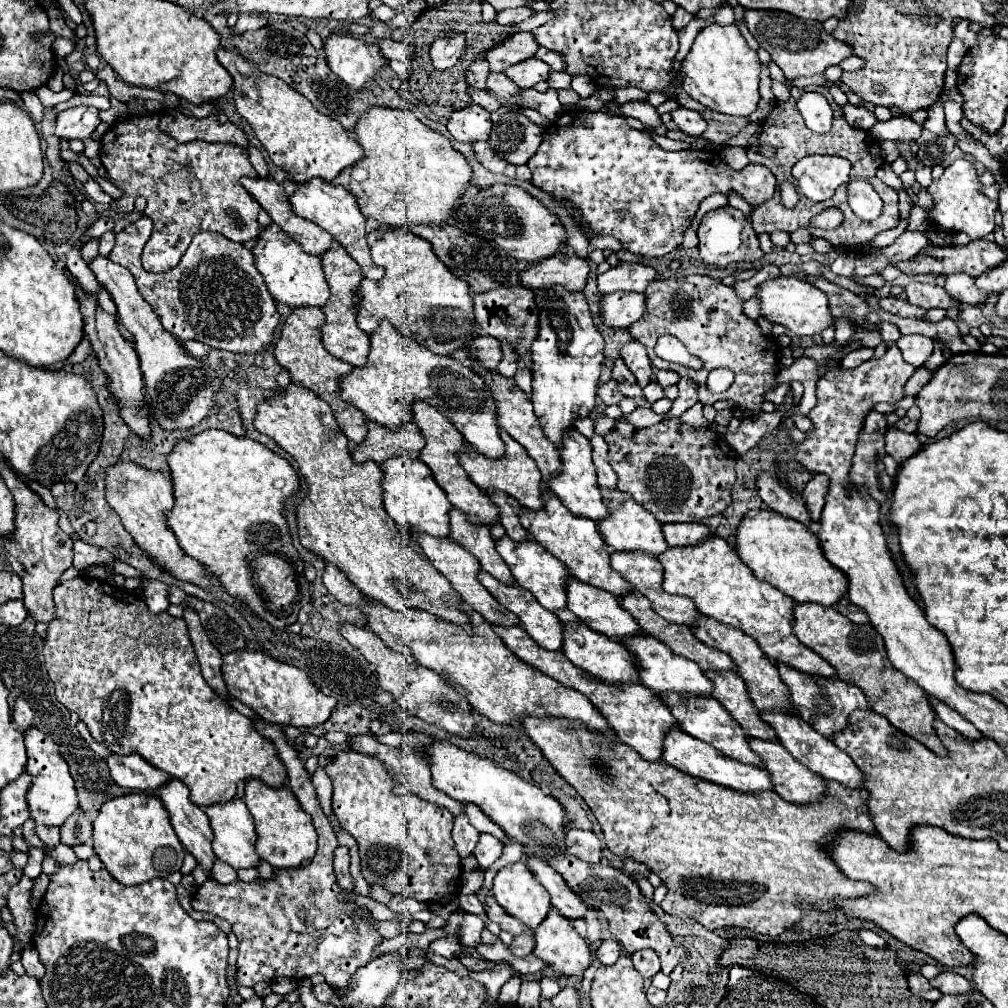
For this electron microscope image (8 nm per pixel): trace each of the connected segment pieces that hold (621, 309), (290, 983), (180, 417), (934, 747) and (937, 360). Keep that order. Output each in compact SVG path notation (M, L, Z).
M608 293L602 297L602 317L608 327L626 329L638 321L646 311L646 295L644 293Z
M278 978L271 983L273 993L286 995L297 988L296 981L290 978Z
M96 255L88 263L88 267L94 271L98 281L112 295L112 299L118 307L120 323L136 337L134 349L138 353L138 359L142 361L144 387L146 387L146 397L148 397L150 409L152 409L152 417L166 431L176 431L176 429L186 431L186 429L200 425L208 415L212 415L218 409L216 393L222 391L220 375L212 367L202 363L202 359L192 357L182 347L180 339L162 327L160 317L138 293L134 277L126 267L122 267L118 263L110 263L110 259L102 257L102 255Z
M798 603L794 607L794 619L796 619L794 633L800 637L800 641L806 647L810 647L812 651L820 653L820 657L824 657L836 669L836 673L838 673L838 677L842 677L842 681L854 683L856 687L860 687L866 693L872 711L878 711L896 729L904 731L906 735L914 737L920 743L924 743L936 755L940 755L940 757L948 755L948 749L940 743L940 739L934 731L936 713L930 705L928 695L924 693L924 689L920 689L914 681L904 677L890 663L884 641L870 623L866 623L866 625L852 623L846 615L838 613L836 607L824 607L824 605L816 605L816 603L802 603L802 605Z
M934 339L934 353L932 353L930 359L924 363L924 367L926 367L926 369L936 369L936 367L940 367L944 361L946 361L946 359L942 357L942 343L940 343L940 339Z

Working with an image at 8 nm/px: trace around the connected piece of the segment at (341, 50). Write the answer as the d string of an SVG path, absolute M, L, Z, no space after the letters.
M330 35L326 41L326 61L350 89L364 89L368 81L380 77L386 65L378 45L354 39L350 35Z

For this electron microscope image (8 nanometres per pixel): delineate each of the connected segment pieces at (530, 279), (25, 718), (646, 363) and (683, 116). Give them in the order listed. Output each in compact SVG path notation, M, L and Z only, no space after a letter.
M558 253L540 263L530 263L520 273L520 285L530 289L550 289L562 285L568 291L582 291L588 277L588 263L576 255Z
M18 697L14 703L14 713L12 713L12 719L18 725L18 729L26 731L32 725L32 717L34 717L34 713L32 713L32 707L28 705L28 701L24 697Z
M632 341L620 349L620 357L628 365L628 369L636 375L638 385L646 387L650 383L650 377L652 377L652 363L648 359L646 349L638 341Z
M678 107L676 111L672 111L672 119L678 125L678 129L688 133L688 135L700 135L706 131L706 121L698 111Z

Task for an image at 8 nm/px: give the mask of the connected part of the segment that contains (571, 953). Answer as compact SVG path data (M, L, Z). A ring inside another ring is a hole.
M552 909L534 931L534 955L560 975L582 975L590 965L590 945Z

